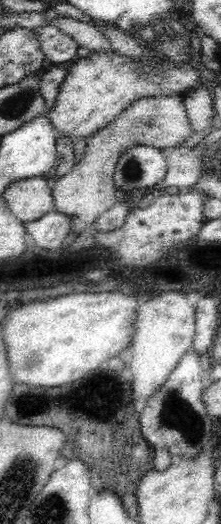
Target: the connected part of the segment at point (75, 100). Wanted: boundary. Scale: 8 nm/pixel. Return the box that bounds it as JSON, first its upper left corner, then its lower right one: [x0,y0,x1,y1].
[45,34,201,143]

